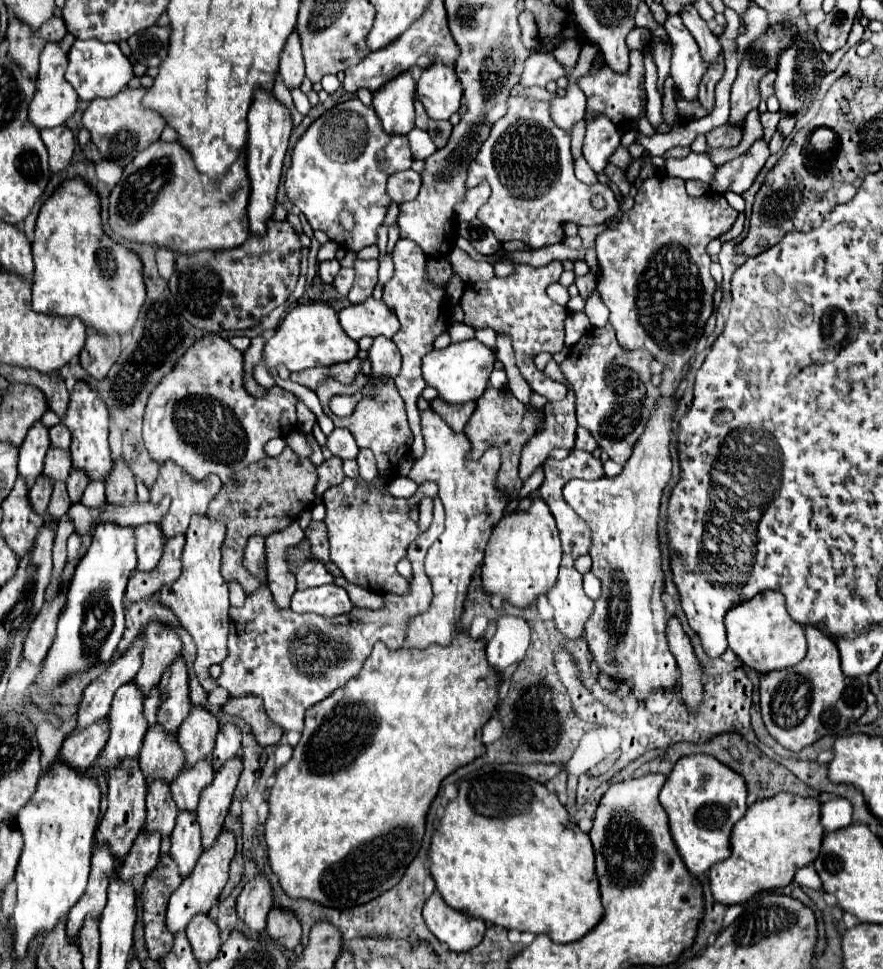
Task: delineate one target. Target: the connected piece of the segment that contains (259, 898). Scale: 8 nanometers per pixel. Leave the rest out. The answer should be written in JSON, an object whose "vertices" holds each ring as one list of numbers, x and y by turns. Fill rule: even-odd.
{"vertices":[[256,876,250,880,236,902,238,918,246,924,246,928,254,934,260,934,266,928,266,916,272,908,272,890,264,876]]}

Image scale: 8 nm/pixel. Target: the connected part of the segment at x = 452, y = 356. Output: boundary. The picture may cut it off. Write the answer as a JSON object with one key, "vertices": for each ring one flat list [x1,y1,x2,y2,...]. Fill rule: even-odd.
{"vertices":[[464,340,446,346,444,350,432,350,422,358,422,376,428,386,438,390,438,396,448,404,476,402,488,386,488,376,494,368,494,352,478,340]]}

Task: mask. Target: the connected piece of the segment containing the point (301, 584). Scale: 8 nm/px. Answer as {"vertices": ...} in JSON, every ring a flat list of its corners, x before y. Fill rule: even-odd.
{"vertices":[[308,556,306,564,296,572,296,589,304,590,318,586,319,581,334,581,334,577,320,562,316,562,312,556]]}

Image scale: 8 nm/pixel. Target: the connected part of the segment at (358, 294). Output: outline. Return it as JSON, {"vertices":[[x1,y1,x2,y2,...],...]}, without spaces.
{"vertices":[[356,260,356,280,348,294,348,300,352,304,360,304,366,298,372,296,376,286,376,274,378,274,378,260]]}

